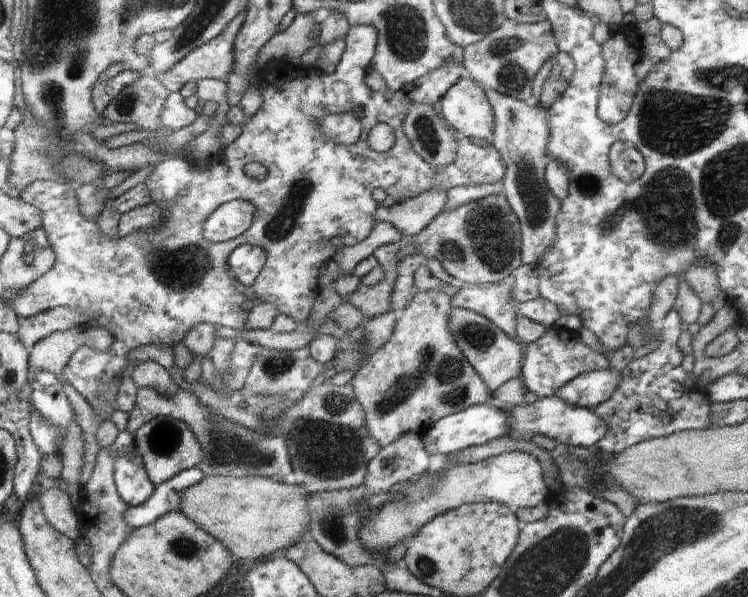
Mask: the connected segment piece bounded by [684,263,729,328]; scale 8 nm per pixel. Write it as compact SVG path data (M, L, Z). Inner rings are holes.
M694 264L684 274L688 286L692 288L694 294L703 303L701 314L697 321L702 328L713 320L719 305L729 303L728 294L720 288L718 274L716 274L712 264Z

